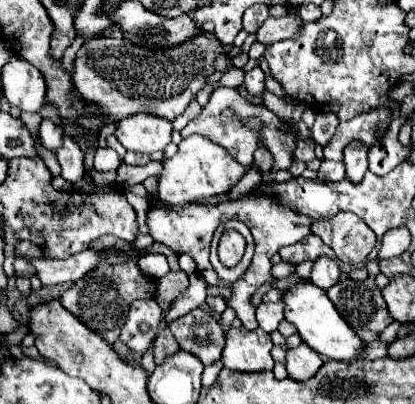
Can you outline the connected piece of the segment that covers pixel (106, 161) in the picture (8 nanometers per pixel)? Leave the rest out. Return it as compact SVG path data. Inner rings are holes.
M98 147L94 156L94 168L96 171L116 171L120 167L122 159L118 153L109 148Z

